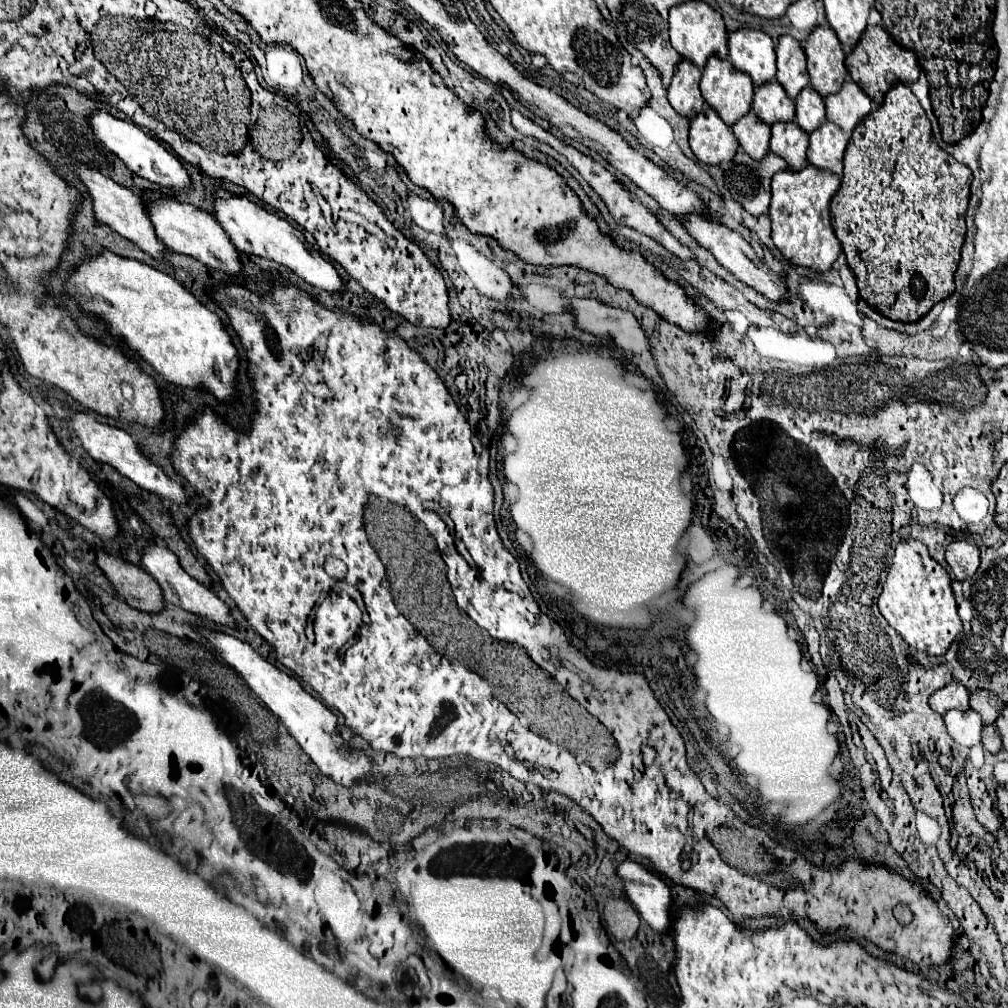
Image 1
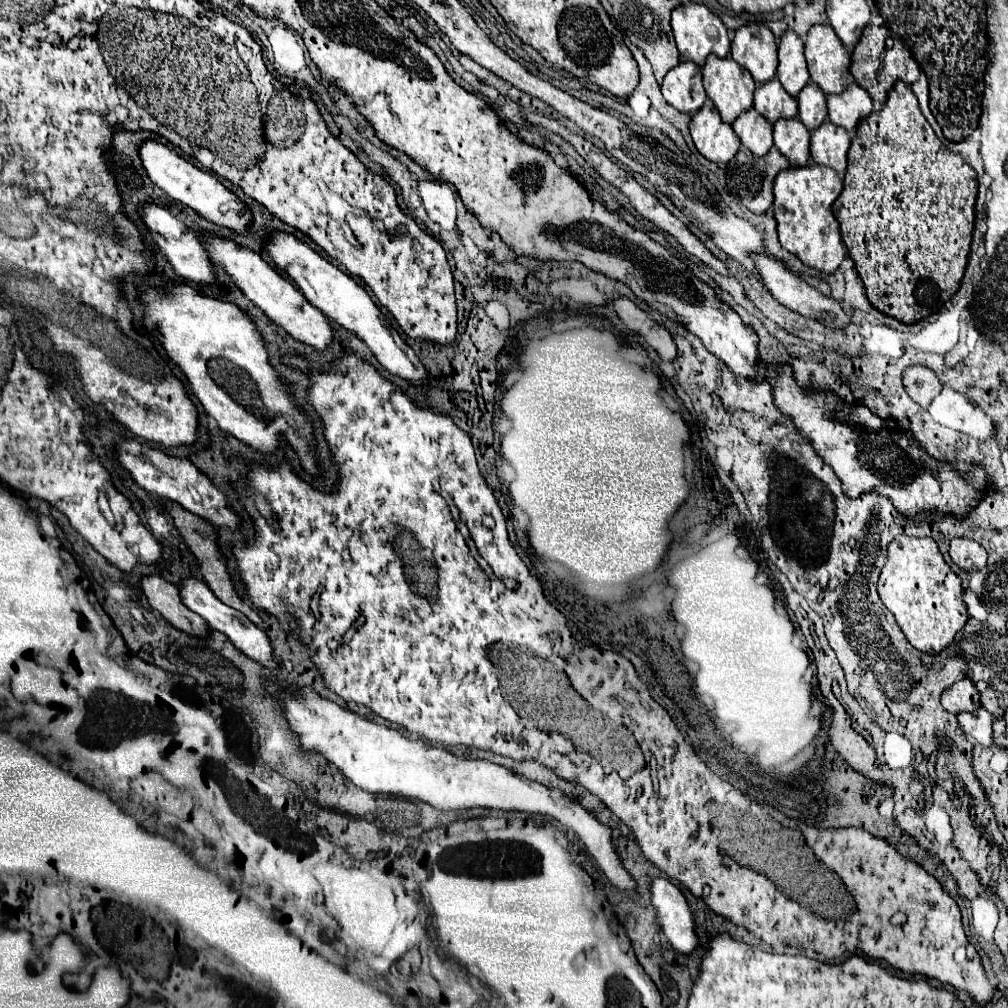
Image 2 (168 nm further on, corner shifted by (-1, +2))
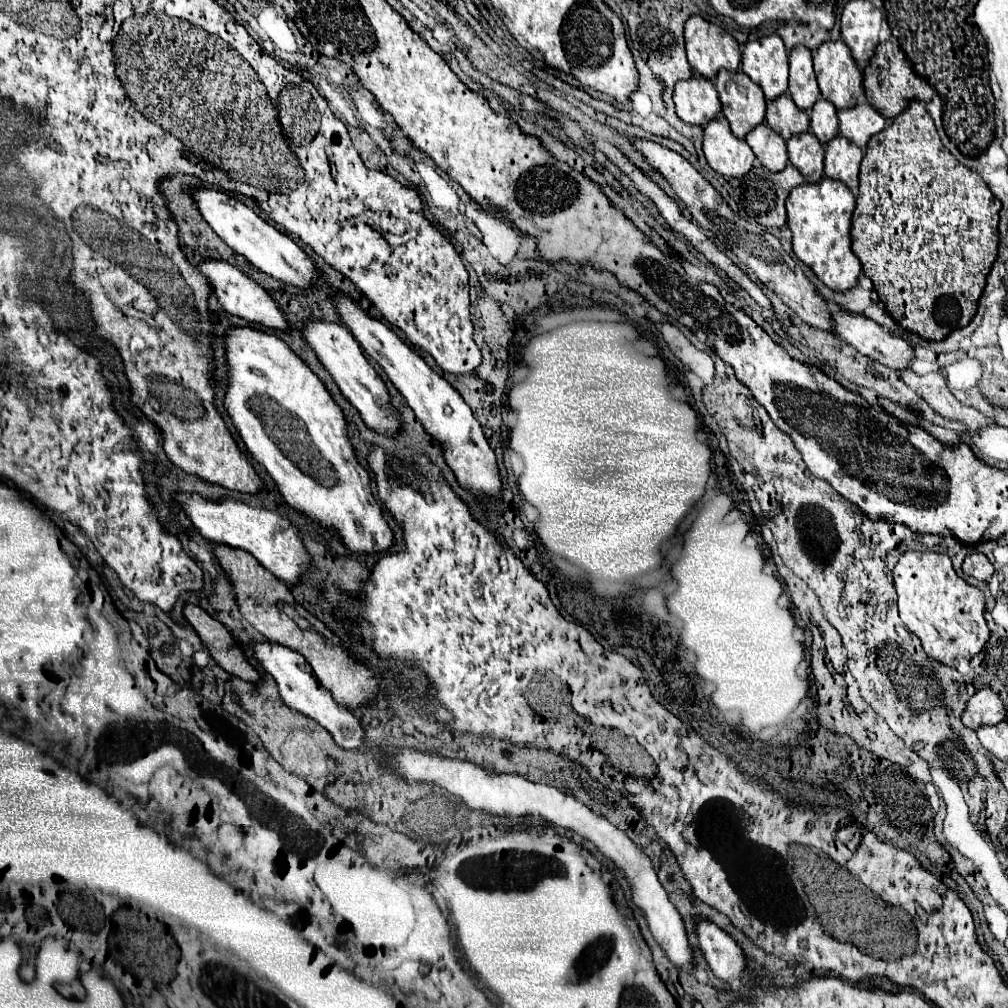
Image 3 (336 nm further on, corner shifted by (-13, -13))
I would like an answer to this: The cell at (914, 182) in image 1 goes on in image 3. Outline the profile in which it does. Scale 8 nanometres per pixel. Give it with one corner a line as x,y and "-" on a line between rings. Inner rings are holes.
912,101
898,117
894,117
892,125
888,125
884,131
880,131
880,135
874,135
868,143
868,151
862,159
862,167
860,167
860,193
858,193
858,199
856,199
856,209
854,209
854,217
852,217
852,251
858,255
860,263
862,263
862,271
866,277
872,279
874,283
874,289
880,297
880,301
886,305
888,313
892,315
892,319
908,329
910,333
916,333
920,335
922,339
944,339
948,333
960,329
960,327
966,327
972,317
976,315
976,309
978,309
978,299
982,295
982,289
986,285
986,275
990,273
992,269
992,263
998,255
998,221
1000,221
1000,209
1002,209
1002,203
998,197
992,195
992,191
988,189
988,185
984,183
984,179
964,167
962,163
958,163
954,159
954,155
942,145
940,137
938,137
938,131
934,127
934,121
930,117
930,113
926,111
926,107
918,101

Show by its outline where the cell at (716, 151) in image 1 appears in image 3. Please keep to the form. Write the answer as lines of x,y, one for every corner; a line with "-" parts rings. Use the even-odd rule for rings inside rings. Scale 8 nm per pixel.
720,113
704,129
704,155
708,165
724,177
742,177
752,169
752,149
732,135
726,117

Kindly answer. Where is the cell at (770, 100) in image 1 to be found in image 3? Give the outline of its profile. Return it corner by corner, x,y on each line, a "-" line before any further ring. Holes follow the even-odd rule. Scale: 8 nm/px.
784,93
778,99
768,103
766,121
784,139
790,139
792,135
798,135
810,129
808,113
796,107
790,93

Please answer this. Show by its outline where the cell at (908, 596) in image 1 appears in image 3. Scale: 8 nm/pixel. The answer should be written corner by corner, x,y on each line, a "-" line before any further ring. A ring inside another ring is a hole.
906,551
894,567
894,583
900,619
922,641
928,657
956,667
962,659
972,659
984,649
990,639
990,629
984,619
984,593
956,575
948,555

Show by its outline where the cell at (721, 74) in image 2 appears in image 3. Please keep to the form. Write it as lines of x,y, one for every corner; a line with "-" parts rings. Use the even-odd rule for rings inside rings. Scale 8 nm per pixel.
720,69
716,77
716,91
720,95
722,113
736,137
744,137
752,127
760,125
766,115
766,99
756,83
744,75
742,69

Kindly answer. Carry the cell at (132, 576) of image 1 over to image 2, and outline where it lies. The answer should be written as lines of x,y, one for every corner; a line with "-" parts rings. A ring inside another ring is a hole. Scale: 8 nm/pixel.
142,576
140,588
142,588
150,608
156,610
168,624
172,624
174,628
178,628
190,636
202,638
208,634
204,620
198,614
188,612
188,608
180,602
178,588
174,584
166,582
160,576

